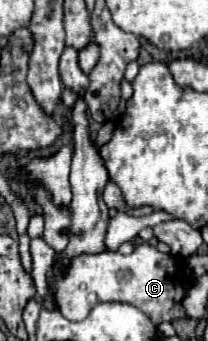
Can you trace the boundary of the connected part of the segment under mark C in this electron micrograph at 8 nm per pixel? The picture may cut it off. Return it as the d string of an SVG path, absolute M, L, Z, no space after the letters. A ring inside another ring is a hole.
M150 243L136 245L134 253L122 255L118 251L100 251L100 253L82 253L70 259L64 271L48 275L48 285L54 291L60 313L70 321L84 319L94 305L102 301L124 301L154 319L154 325L162 321L172 321L184 317L180 305L186 295L186 287L176 289L180 275L176 271L176 259L172 255L160 253Z

